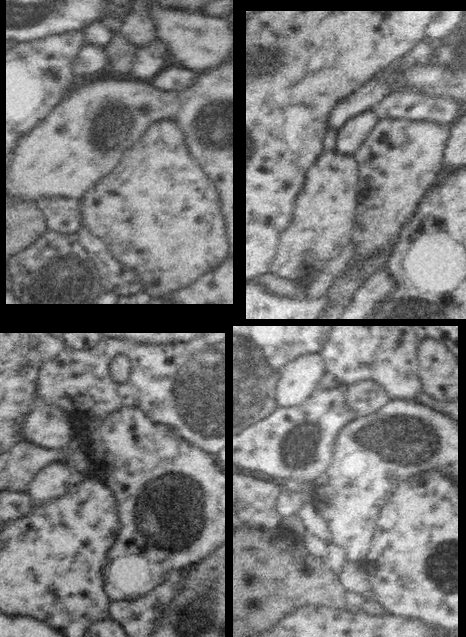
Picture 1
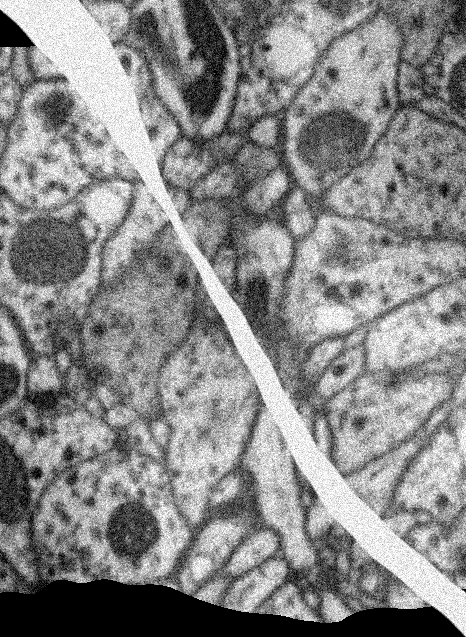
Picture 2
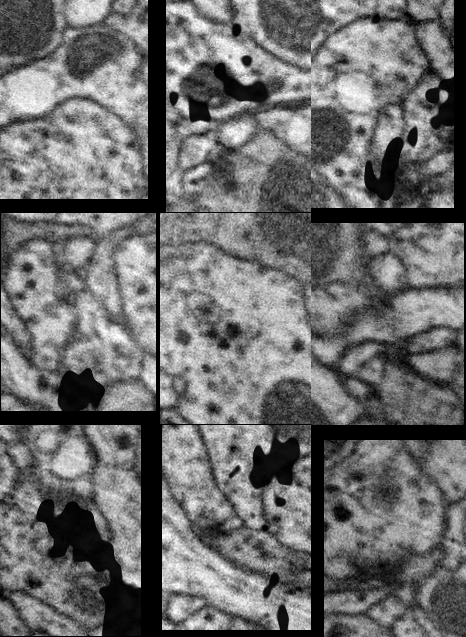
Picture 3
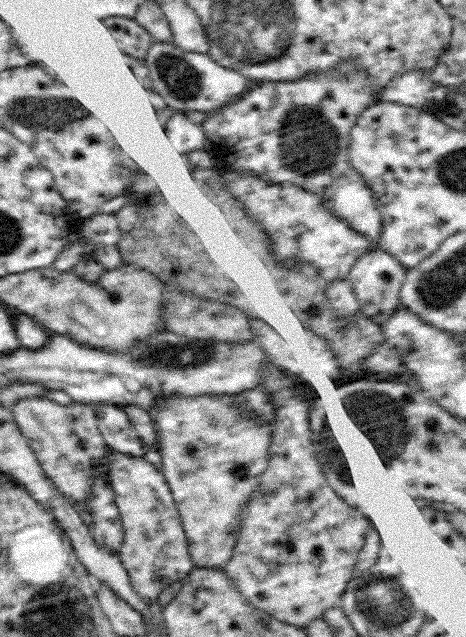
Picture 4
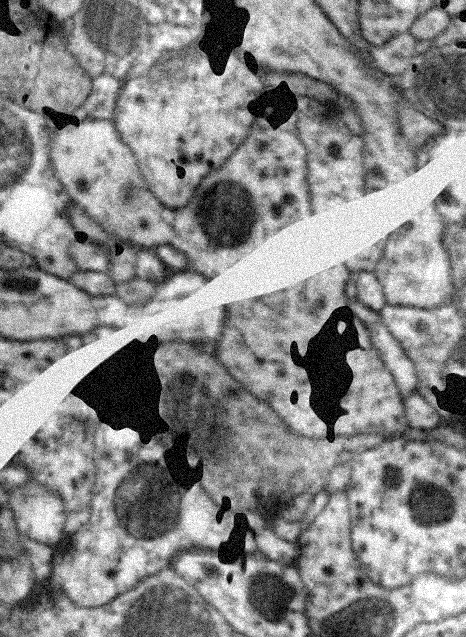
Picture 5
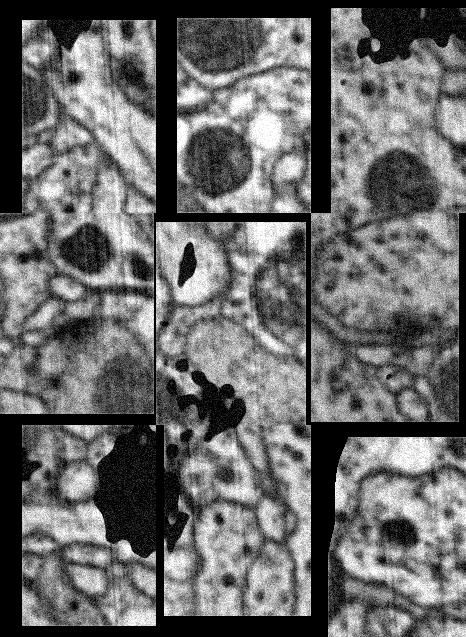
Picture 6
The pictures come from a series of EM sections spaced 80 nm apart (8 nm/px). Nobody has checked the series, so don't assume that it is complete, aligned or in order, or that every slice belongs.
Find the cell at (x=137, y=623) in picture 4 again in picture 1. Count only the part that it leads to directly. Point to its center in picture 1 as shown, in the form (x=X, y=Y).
(x=378, y=287)

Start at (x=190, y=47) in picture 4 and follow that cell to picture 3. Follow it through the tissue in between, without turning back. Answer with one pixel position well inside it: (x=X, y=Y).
(x=213, y=3)

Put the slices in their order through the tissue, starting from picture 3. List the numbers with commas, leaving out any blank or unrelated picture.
3, 6, 5, 1, 2, 4

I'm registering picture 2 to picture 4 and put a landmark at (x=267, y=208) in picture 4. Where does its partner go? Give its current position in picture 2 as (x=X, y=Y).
(x=117, y=279)

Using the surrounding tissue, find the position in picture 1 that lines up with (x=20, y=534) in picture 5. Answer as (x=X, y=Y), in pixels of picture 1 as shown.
(x=44, y=460)

